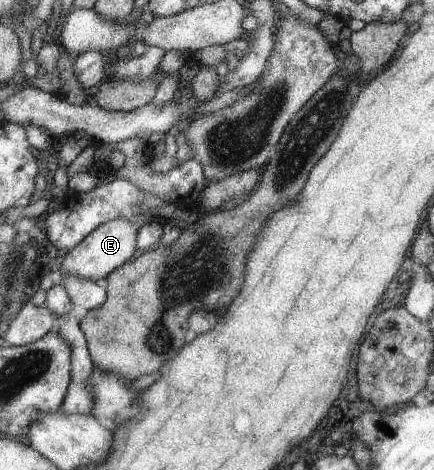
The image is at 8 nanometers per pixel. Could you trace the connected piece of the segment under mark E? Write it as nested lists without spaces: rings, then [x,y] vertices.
[[[121,217],[104,222],[89,233],[85,240],[78,242],[73,249],[69,250],[56,275],[58,273],[71,273],[91,279],[93,282],[103,278],[103,276],[109,276],[109,272],[113,268],[122,266],[137,254],[135,239],[140,227]]]

